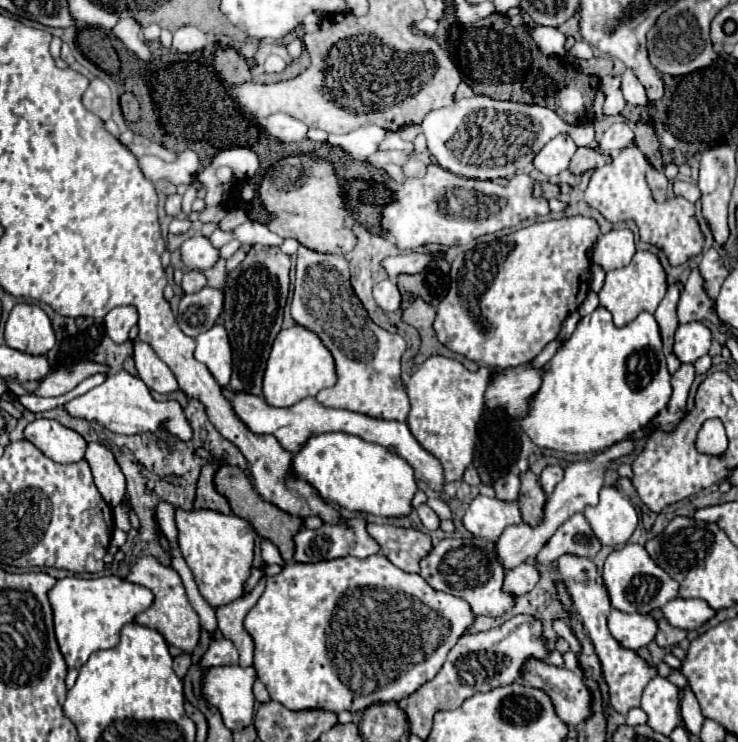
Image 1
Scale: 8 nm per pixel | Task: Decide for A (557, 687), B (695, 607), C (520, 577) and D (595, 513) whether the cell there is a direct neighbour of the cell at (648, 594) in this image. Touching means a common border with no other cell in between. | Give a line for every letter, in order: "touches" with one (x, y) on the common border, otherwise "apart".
A: apart
B: touches (664, 605)
C: apart
D: touches (619, 546)

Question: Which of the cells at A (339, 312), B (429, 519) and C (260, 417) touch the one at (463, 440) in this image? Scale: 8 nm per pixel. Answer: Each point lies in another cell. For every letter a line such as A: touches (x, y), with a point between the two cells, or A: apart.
A: touches (408, 401)
B: apart
C: touches (427, 450)

